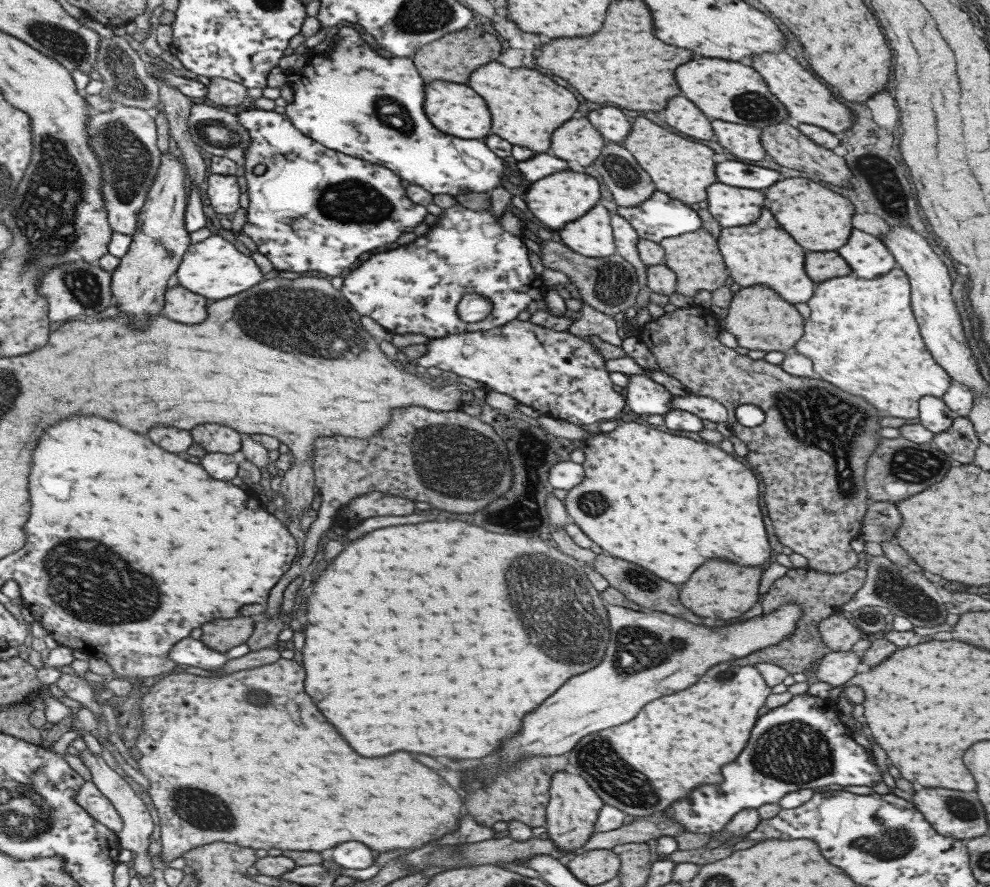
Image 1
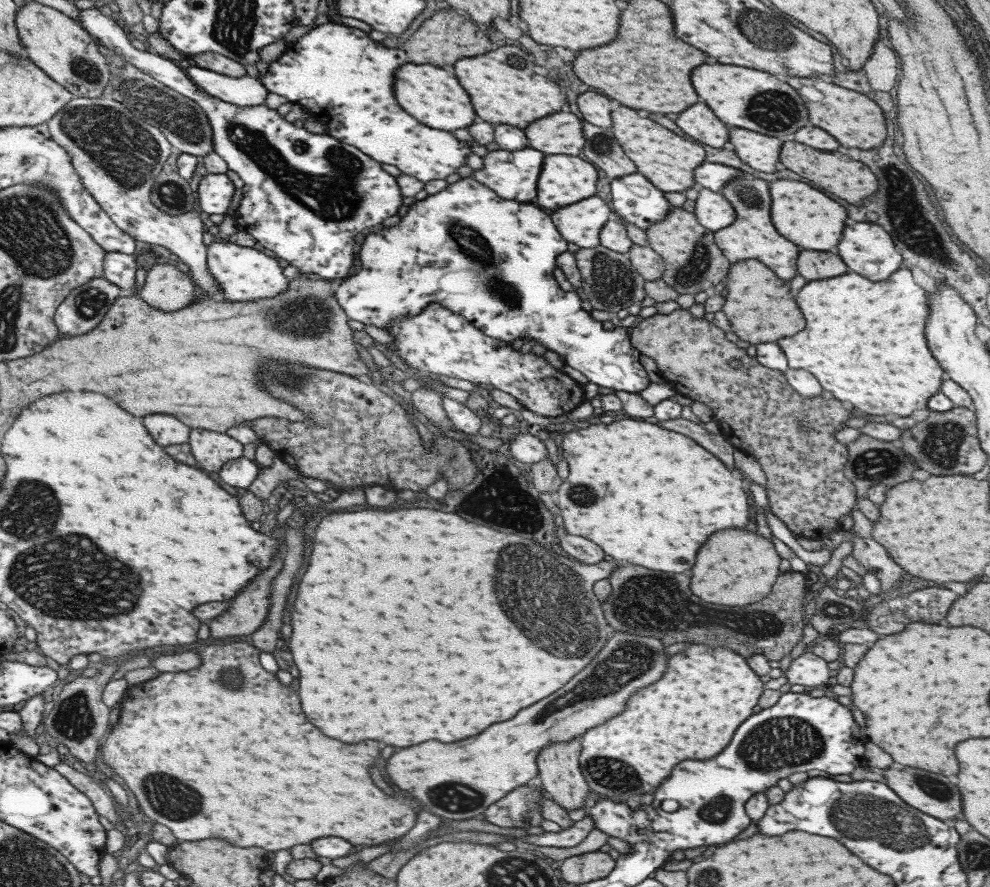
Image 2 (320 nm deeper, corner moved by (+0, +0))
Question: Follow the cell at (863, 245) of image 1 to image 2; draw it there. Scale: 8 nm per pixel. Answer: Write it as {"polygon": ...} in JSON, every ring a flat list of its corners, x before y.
{"polygon":[[869,222,845,226,843,236,837,244,837,256,841,256,843,264,849,270,853,270,853,272,857,272,857,274,861,274,861,276,865,276,867,280,873,280,873,282,885,280,901,264,901,256,895,252,891,238,881,230,881,226,869,224]]}

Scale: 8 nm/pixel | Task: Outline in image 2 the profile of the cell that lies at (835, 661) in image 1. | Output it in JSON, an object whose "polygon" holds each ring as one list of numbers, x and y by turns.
{"polygon":[[803,652,790,661,788,668,782,671,788,684,801,684,807,687,824,686,834,673,829,671,827,662,810,652]]}

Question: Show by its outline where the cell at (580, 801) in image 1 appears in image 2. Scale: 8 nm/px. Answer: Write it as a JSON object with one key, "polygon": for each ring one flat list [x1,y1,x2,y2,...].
{"polygon":[[579,738,549,743,541,747,536,756,536,767,542,790,547,793,553,803,561,806,565,812,585,807,585,799,592,795,579,768,578,758,581,747]]}

